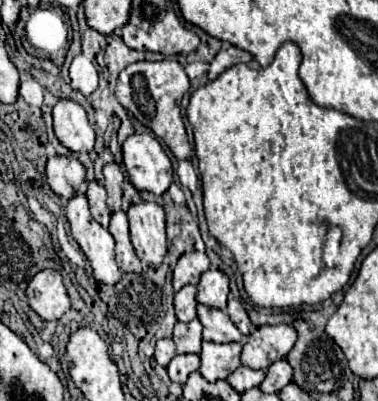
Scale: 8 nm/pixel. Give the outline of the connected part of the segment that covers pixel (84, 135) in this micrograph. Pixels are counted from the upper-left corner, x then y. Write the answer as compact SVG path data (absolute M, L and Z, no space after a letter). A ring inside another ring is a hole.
M58 100L52 110L56 138L72 152L90 152L94 148L96 132L88 122L86 110L72 100Z

